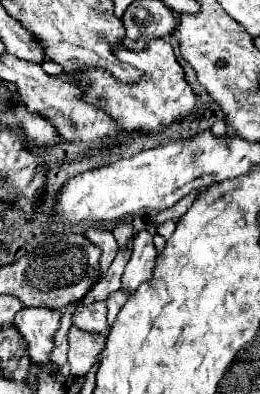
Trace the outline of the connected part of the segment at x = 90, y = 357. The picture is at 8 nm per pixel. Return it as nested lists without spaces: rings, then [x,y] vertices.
[[[73,326],[69,330],[69,364],[71,374],[75,378],[85,376],[93,364],[97,362],[99,354],[105,348],[105,336],[83,332],[81,328]]]

